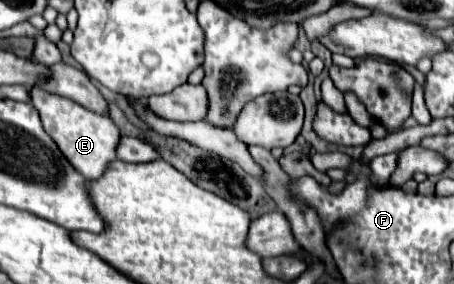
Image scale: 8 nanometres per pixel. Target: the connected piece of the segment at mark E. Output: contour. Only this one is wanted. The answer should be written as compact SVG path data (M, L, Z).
M30 89L30 97L32 97L32 105L38 109L38 113L42 117L42 125L44 125L46 133L50 133L50 137L54 137L54 141L62 149L64 157L86 179L102 177L108 163L116 161L116 149L118 149L118 143L122 137L116 121L108 115L88 111L70 99L64 99L64 97L52 95L52 93L42 93L42 89Z

